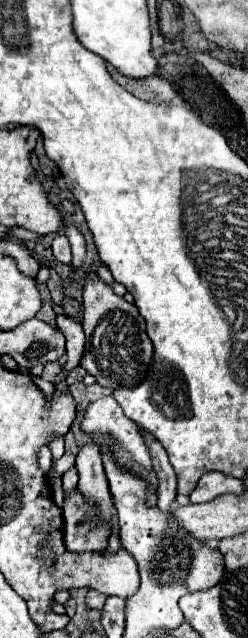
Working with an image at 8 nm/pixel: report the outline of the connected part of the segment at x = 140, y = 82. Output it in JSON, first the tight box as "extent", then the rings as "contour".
{"extent":[107,64,175,102],"contour":[[[107,64],[107,70],[111,72],[111,76],[123,86],[127,88],[131,94],[135,94],[137,98],[149,100],[149,102],[167,102],[167,100],[175,100],[175,90],[171,88],[171,84],[165,78],[159,76],[147,76],[147,78],[129,78],[123,76],[119,72],[115,72],[115,66]]]}

